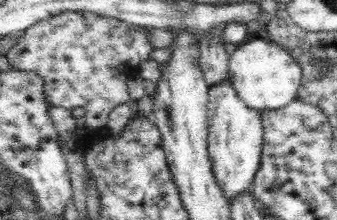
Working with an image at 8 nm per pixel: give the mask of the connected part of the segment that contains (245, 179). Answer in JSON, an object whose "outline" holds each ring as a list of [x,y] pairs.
{"outline":[[[228,79],[209,87],[207,117],[207,149],[210,162],[218,186],[222,188],[226,200],[230,203],[235,195],[252,187],[252,179],[260,167],[263,147],[261,113],[247,107],[244,101],[238,98],[232,82]]]}

